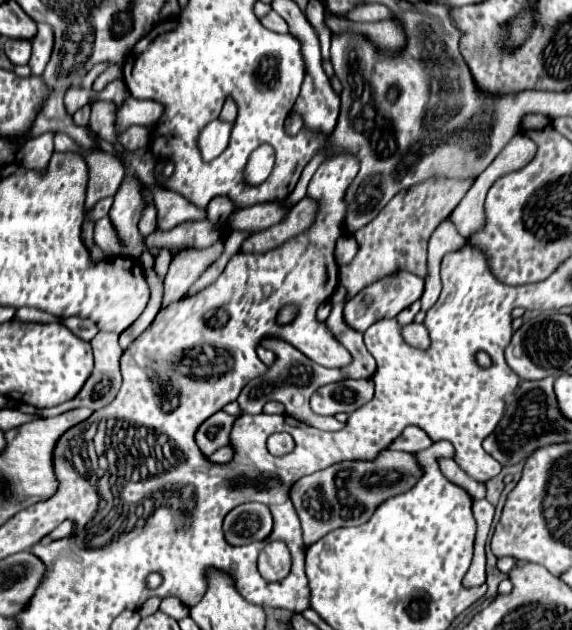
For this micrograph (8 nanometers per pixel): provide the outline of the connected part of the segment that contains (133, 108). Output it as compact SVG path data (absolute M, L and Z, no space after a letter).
M127 95L127 101L117 111L117 125L119 131L129 125L143 125L153 127L159 123L163 115L163 105L157 101L137 101L131 95Z

